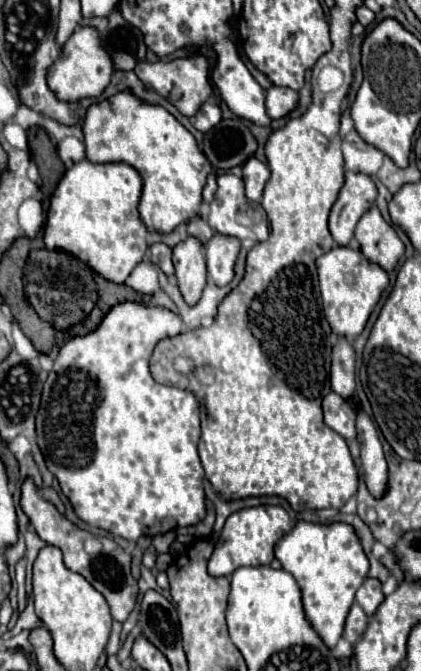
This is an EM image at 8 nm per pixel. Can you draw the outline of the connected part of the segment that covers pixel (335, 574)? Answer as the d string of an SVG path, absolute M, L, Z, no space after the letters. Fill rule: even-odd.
M297 522L295 528L277 542L275 556L283 570L289 572L301 588L305 618L325 646L333 650L343 636L345 618L355 600L355 592L369 572L369 560L363 554L355 530L349 524L319 526L311 522Z

